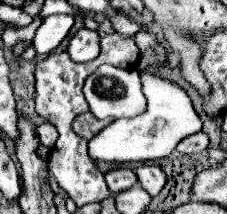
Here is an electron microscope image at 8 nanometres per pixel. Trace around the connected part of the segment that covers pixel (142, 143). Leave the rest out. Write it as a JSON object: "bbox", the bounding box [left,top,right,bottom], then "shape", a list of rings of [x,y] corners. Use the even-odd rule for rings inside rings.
{"bbox":[88,69,202,163],"shape":[[[138,69],[142,91],[146,93],[148,107],[142,115],[132,119],[116,119],[108,127],[104,127],[94,139],[90,139],[88,149],[90,157],[96,161],[110,161],[110,163],[132,163],[132,161],[152,161],[168,157],[176,145],[202,129],[202,121],[192,107],[192,99],[188,93],[170,79],[162,79],[148,69]]]}

